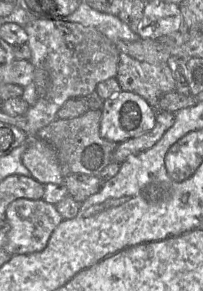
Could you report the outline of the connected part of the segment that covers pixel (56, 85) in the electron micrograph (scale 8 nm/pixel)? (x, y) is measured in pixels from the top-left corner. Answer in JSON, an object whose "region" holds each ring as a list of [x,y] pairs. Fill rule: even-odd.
{"region":[[[36,19],[23,26],[27,34],[26,44],[31,51],[30,62],[34,68],[33,82],[36,89],[36,99],[25,113],[26,124],[24,130],[28,136],[36,136],[36,133],[44,126],[55,120],[60,107],[71,97],[86,97],[96,90],[98,83],[116,77],[120,51],[113,41],[102,34],[93,26],[85,26],[81,23],[65,21],[61,19]]]}

